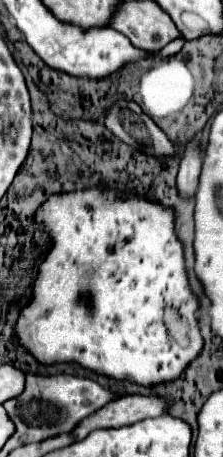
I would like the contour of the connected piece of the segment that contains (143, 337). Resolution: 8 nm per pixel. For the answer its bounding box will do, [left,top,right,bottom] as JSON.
[19,189,205,387]

